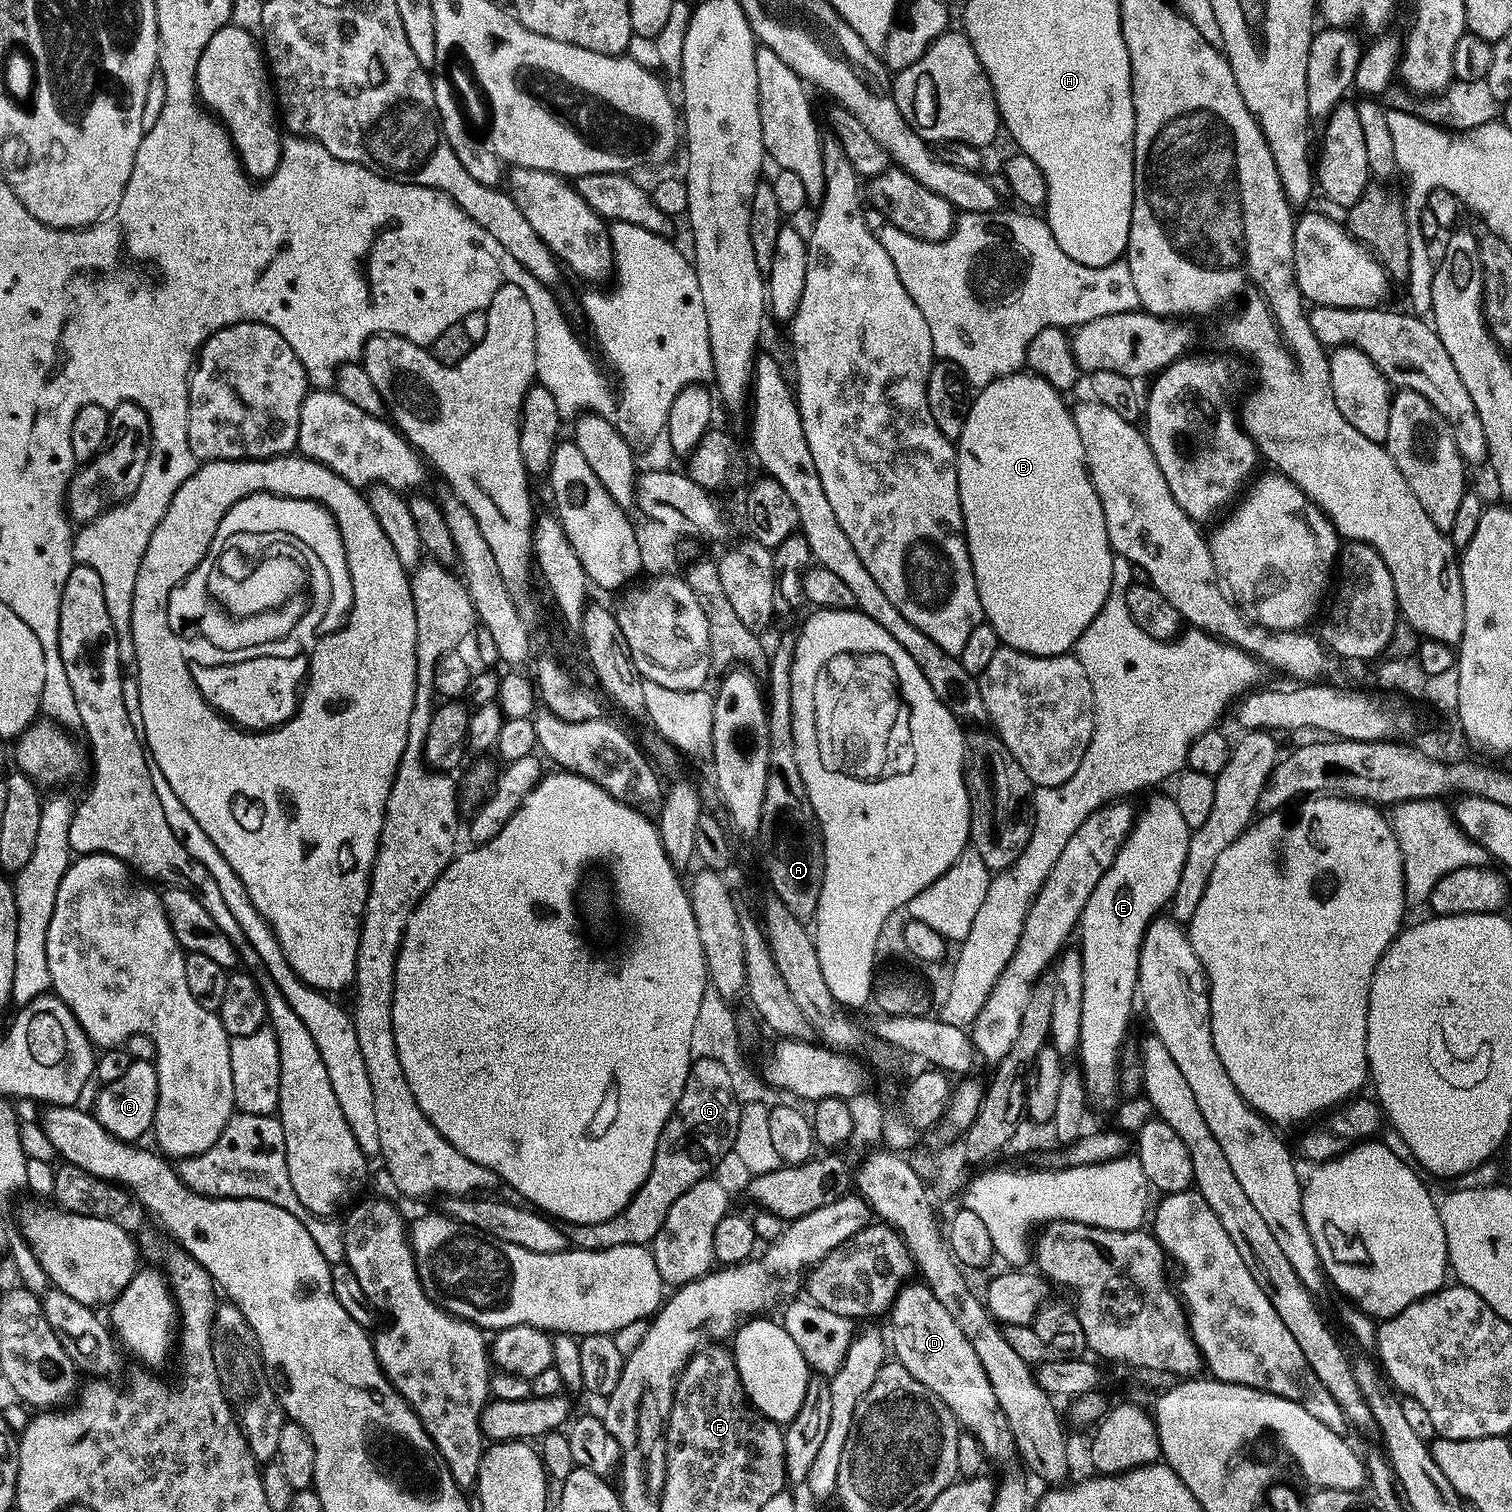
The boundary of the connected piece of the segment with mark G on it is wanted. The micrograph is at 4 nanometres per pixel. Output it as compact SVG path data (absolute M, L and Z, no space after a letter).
M697 1060L692 1065L686 1090L678 1102L676 1112L668 1119L654 1154L654 1166L650 1178L638 1190L630 1206L622 1214L601 1224L577 1224L567 1229L569 1245L573 1249L586 1252L605 1252L618 1246L650 1246L658 1238L674 1202L703 1180L709 1179L712 1172L727 1156L733 1155L738 1138L740 1104L735 1097L735 1082L727 1066L721 1061Z

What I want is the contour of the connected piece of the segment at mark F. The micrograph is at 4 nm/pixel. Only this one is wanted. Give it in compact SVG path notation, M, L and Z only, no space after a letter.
M704 1346L696 1352L694 1356L685 1365L684 1371L680 1373L680 1377L676 1382L676 1397L674 1398L674 1406L672 1413L668 1419L668 1431L666 1434L674 1434L680 1430L680 1426L688 1426L690 1438L692 1442L692 1450L690 1452L722 1452L726 1454L738 1454L738 1448L742 1446L742 1442L746 1442L746 1438L750 1440L748 1434L754 1434L760 1428L772 1428L768 1426L768 1420L761 1418L754 1410L744 1410L749 1404L748 1400L742 1400L744 1387L740 1381L738 1374L738 1366L736 1365L736 1357L731 1351L728 1352L724 1346Z

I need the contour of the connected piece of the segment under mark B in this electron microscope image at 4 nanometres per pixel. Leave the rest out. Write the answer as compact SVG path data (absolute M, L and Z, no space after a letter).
M1017 374L1015 376L1003 376L1001 380L995 380L989 388L983 389L973 399L972 409L968 415L966 422L966 430L962 434L962 438L958 442L958 478L960 479L960 497L962 498L962 510L964 511L964 531L968 533L968 549L972 555L972 565L974 566L974 574L978 582L978 590L980 591L980 601L984 607L984 615L987 623L991 624L997 631L1001 645L1006 648L1013 648L1019 652L1024 652L1028 656L1067 656L1075 649L1077 642L1082 638L1082 634L1086 634L1086 630L1094 622L1094 618L1098 618L1098 614L1106 606L1106 598L1110 598L1112 593L1112 579L1114 578L1114 562L1116 556L1110 538L1108 537L1108 523L1106 522L1106 514L1102 502L1098 498L1098 490L1094 486L1094 482L1088 473L1088 465L1084 462L1084 447L1082 446L1082 437L1078 434L1078 426L1076 425L1076 417L1073 409L1068 408L1065 397L1054 386L1050 386L1050 382L1046 382L1040 376L1031 374Z

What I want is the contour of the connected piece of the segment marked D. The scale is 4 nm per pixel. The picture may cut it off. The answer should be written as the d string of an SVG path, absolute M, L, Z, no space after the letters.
M912 1282L903 1287L890 1311L891 1318L890 1348L893 1353L896 1351L895 1359L899 1364L906 1370L910 1370L910 1374L914 1374L914 1378L918 1378L918 1382L922 1382L926 1390L938 1394L938 1398L946 1402L948 1409L955 1414L961 1429L967 1430L978 1440L989 1461L997 1460L998 1463L1004 1464L1012 1455L1015 1457L1018 1452L1016 1435L1012 1433L1006 1414L1002 1414L1002 1406L998 1404L994 1386L990 1386L990 1378L986 1376L982 1361L978 1358L978 1354L974 1354L974 1346L970 1346L970 1338L962 1334L962 1326L954 1322L950 1310L946 1310L946 1306L938 1302L932 1289L923 1282Z

